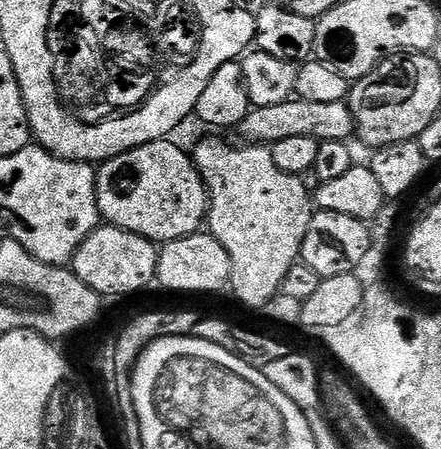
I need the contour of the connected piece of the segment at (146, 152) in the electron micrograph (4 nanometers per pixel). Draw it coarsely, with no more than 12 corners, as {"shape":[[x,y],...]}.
{"shape":[[174,140],[98,166],[106,224],[156,243],[198,233],[207,186]]}

